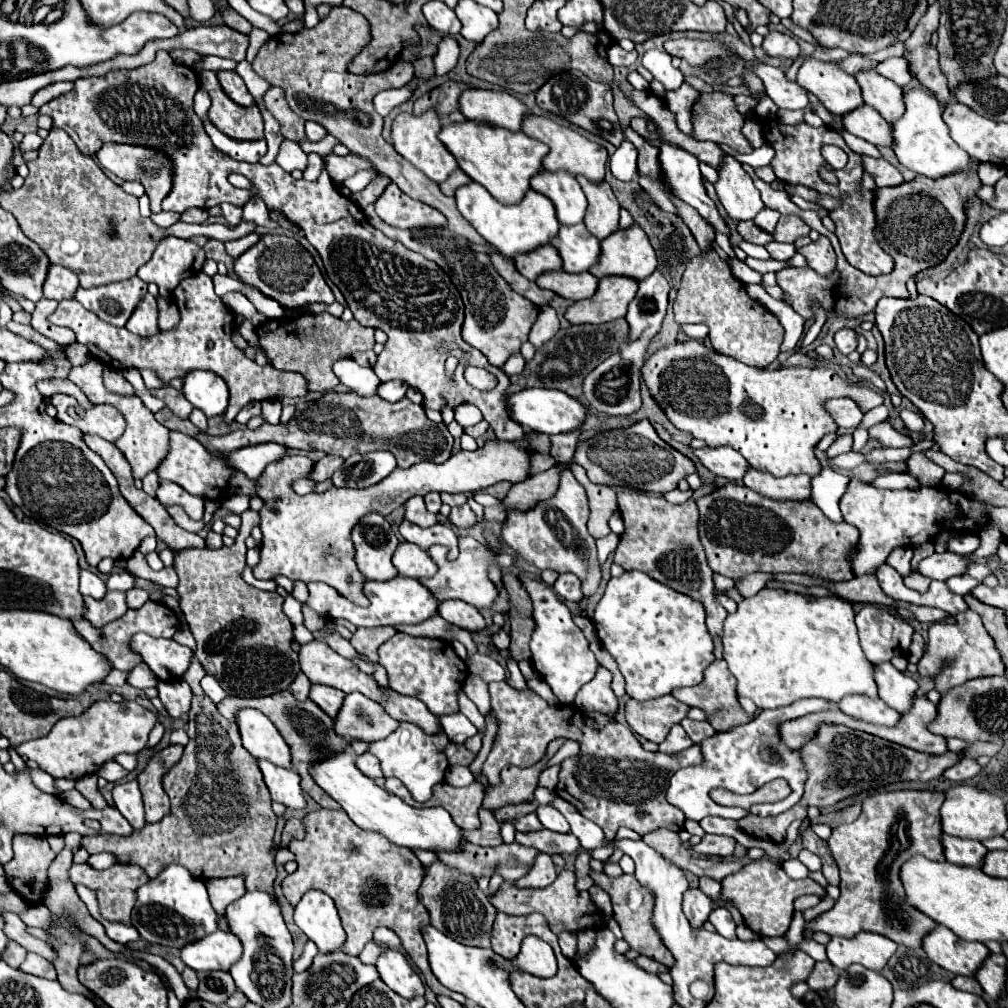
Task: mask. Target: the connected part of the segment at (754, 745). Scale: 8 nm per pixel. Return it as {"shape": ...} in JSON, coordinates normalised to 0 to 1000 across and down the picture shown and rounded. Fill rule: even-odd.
{"shape":[[[799,692],[799,694],[793,694],[791,698],[785,698],[785,700],[777,700],[777,702],[769,702],[769,704],[755,704],[753,710],[747,716],[737,718],[737,720],[729,720],[721,726],[713,726],[705,732],[699,732],[693,738],[695,748],[697,748],[695,758],[674,762],[664,773],[664,782],[660,786],[660,794],[664,798],[668,798],[670,802],[676,802],[680,812],[691,813],[691,815],[701,810],[715,810],[715,812],[735,813],[741,808],[747,808],[747,810],[757,810],[759,812],[759,810],[771,810],[771,808],[775,808],[783,802],[787,802],[797,790],[797,778],[801,774],[801,766],[799,766],[799,760],[797,760],[795,746],[781,742],[777,738],[777,734],[773,732],[773,720],[775,720],[775,716],[789,714],[789,712],[801,710],[805,706],[814,706],[818,702],[830,702],[830,700],[822,698],[820,694]],[[769,772],[777,772],[785,780],[785,788],[775,796],[747,798],[745,804],[737,804],[737,802],[713,800],[713,798],[705,796],[705,792],[703,792],[703,784],[707,784],[707,782],[721,782],[729,788],[747,788],[751,782],[755,782],[757,778],[761,778]]]}

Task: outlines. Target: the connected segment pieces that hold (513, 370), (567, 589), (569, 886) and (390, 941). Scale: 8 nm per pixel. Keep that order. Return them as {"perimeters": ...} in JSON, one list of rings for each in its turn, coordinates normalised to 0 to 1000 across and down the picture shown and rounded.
{"perimeters":[[[[509,349],[503,357],[503,361],[497,363],[497,367],[503,371],[503,373],[509,373],[509,371],[515,371],[521,363],[521,355],[517,353],[517,349]]],[[[555,569],[553,577],[549,579],[549,585],[559,593],[559,595],[566,595],[566,597],[574,597],[576,591],[576,577],[572,575],[572,571],[568,569]]],[[[557,863],[553,873],[549,877],[545,877],[543,881],[513,881],[511,877],[499,879],[487,889],[487,897],[493,903],[497,903],[501,907],[509,907],[509,909],[523,909],[523,907],[535,905],[543,911],[545,921],[551,927],[557,927],[561,923],[563,925],[576,925],[580,921],[588,921],[590,915],[596,917],[596,903],[592,903],[590,897],[586,897],[582,885],[570,883],[570,867],[566,863]]],[[[374,921],[370,933],[372,933],[372,937],[376,937],[376,938],[386,938],[386,940],[398,942],[398,935],[394,933],[394,927],[392,927],[392,925],[386,925],[386,921]]]]}

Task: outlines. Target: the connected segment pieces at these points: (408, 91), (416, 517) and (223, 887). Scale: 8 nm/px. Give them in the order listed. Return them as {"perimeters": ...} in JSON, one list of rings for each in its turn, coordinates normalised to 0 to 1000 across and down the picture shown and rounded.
{"perimeters":[[[[402,85],[402,87],[396,87],[396,89],[380,89],[372,95],[372,107],[378,115],[384,115],[390,107],[404,101],[408,95],[410,95],[408,85]]],[[[410,492],[410,494],[404,496],[404,500],[402,500],[402,514],[406,518],[414,520],[414,522],[420,522],[420,524],[434,520],[432,510],[424,508],[424,504],[420,500],[420,492]]],[[[227,869],[227,871],[209,871],[203,873],[209,897],[213,901],[213,905],[217,907],[217,923],[227,923],[223,909],[223,901],[233,895],[235,891],[239,891],[243,885],[243,877],[241,869]]]]}

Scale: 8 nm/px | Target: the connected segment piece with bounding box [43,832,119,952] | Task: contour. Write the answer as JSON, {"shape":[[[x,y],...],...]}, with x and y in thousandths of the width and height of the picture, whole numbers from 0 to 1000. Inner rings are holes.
{"shape":[[[64,827],[64,843],[61,847],[57,847],[57,851],[53,853],[53,857],[49,859],[49,879],[43,891],[43,897],[53,903],[57,909],[70,909],[74,913],[78,913],[78,917],[84,921],[86,927],[90,927],[92,931],[96,931],[106,942],[116,944],[116,935],[108,933],[104,929],[104,921],[92,911],[88,909],[84,897],[78,893],[72,875],[68,873],[68,861],[70,861],[70,851],[72,851],[72,841],[78,839],[80,827]]]}

